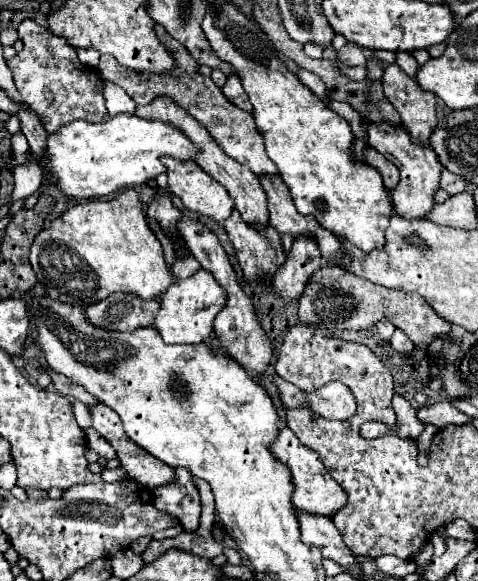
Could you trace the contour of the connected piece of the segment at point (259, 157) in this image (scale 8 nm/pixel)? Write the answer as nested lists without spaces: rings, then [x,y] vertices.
[[[156,24],[156,34],[160,36],[162,44],[166,44],[174,52],[176,68],[172,72],[168,72],[168,74],[138,74],[138,72],[132,72],[130,68],[116,64],[116,60],[112,60],[112,56],[100,56],[100,64],[98,64],[100,78],[106,80],[106,82],[114,82],[116,86],[124,88],[138,106],[152,104],[152,100],[158,98],[158,96],[172,98],[176,106],[186,110],[190,116],[194,116],[200,124],[204,124],[208,128],[208,132],[222,146],[226,156],[230,156],[232,160],[248,166],[256,176],[278,176],[276,166],[266,156],[264,136],[260,136],[260,132],[256,132],[256,122],[254,122],[252,114],[232,106],[232,102],[226,100],[226,96],[212,82],[212,78],[202,76],[198,72],[200,66],[196,64],[192,54],[182,44],[178,44],[170,34],[166,34],[166,30],[160,24]]]

